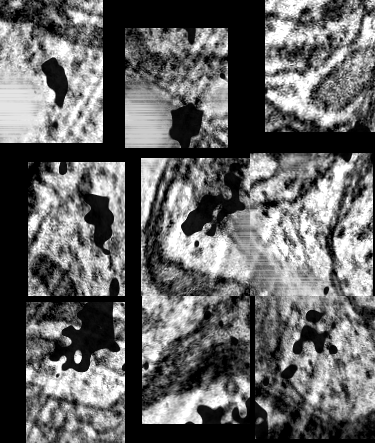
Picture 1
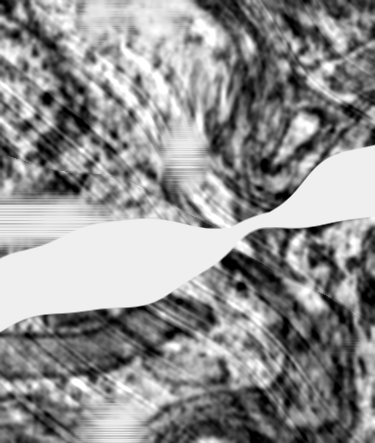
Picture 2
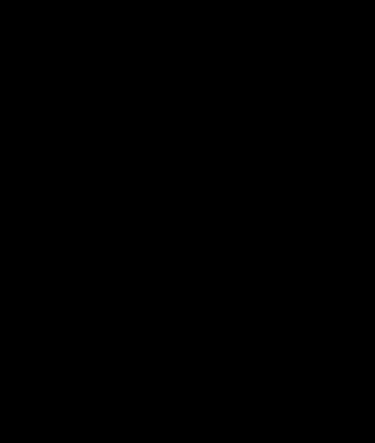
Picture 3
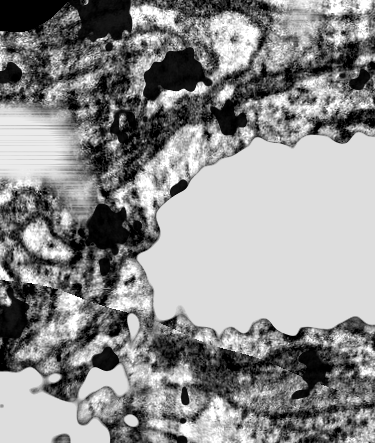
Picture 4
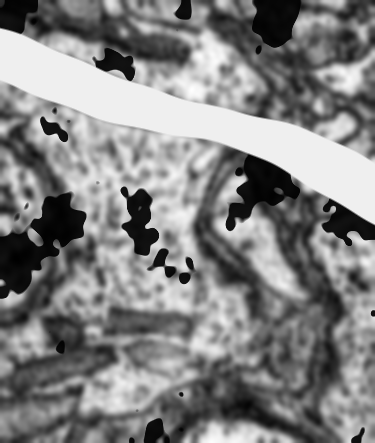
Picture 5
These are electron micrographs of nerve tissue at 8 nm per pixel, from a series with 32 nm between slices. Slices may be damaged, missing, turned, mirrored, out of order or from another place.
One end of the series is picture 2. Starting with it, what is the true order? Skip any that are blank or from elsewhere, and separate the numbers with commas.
2, 4, 5, 1

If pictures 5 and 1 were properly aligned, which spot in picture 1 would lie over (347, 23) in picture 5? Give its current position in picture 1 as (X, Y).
(304, 28)

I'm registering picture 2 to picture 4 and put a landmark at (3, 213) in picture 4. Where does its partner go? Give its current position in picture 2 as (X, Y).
(330, 110)

